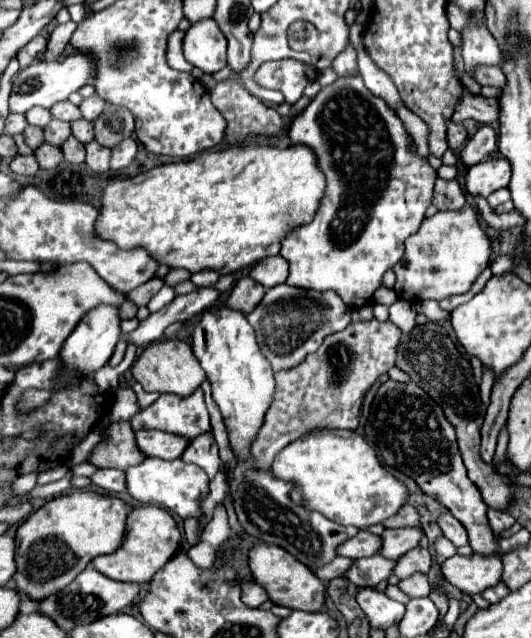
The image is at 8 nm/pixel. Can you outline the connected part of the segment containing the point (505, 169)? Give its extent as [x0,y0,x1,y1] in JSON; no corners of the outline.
[465,157,511,197]

